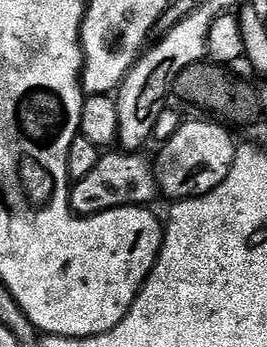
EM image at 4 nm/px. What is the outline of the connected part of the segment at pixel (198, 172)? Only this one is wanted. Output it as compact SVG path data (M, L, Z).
M194 117L191 123L186 121L179 122L176 133L172 133L172 137L168 137L159 147L158 156L153 156L154 164L154 180L158 182L158 190L164 196L167 195L170 201L180 199L195 199L198 195L208 193L212 189L216 189L216 185L220 185L220 181L224 181L224 177L228 177L228 173L232 169L232 161L234 160L234 152L236 150L236 142L229 130L216 121L211 121L206 117Z

